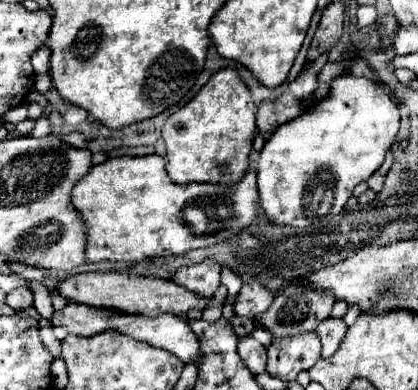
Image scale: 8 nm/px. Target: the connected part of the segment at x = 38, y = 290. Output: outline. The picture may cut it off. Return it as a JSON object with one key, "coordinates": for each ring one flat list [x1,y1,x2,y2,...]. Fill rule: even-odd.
{"coordinates":[[29,282,31,290,33,290,33,298,35,298,35,308,37,312,45,318,45,320,53,320,53,304,51,304,51,292,43,286,43,284,37,284,37,282]]}

